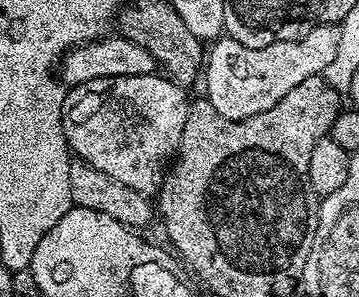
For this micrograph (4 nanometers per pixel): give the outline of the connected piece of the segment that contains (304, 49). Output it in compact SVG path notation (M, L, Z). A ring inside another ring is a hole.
M335 24L318 26L297 40L285 40L265 48L245 48L245 44L237 40L220 37L212 45L216 45L212 50L210 47L205 58L205 97L221 116L229 120L245 120L249 116L257 116L273 108L273 104L277 104L285 92L297 88L301 80L322 74L337 53L338 39L339 26Z

